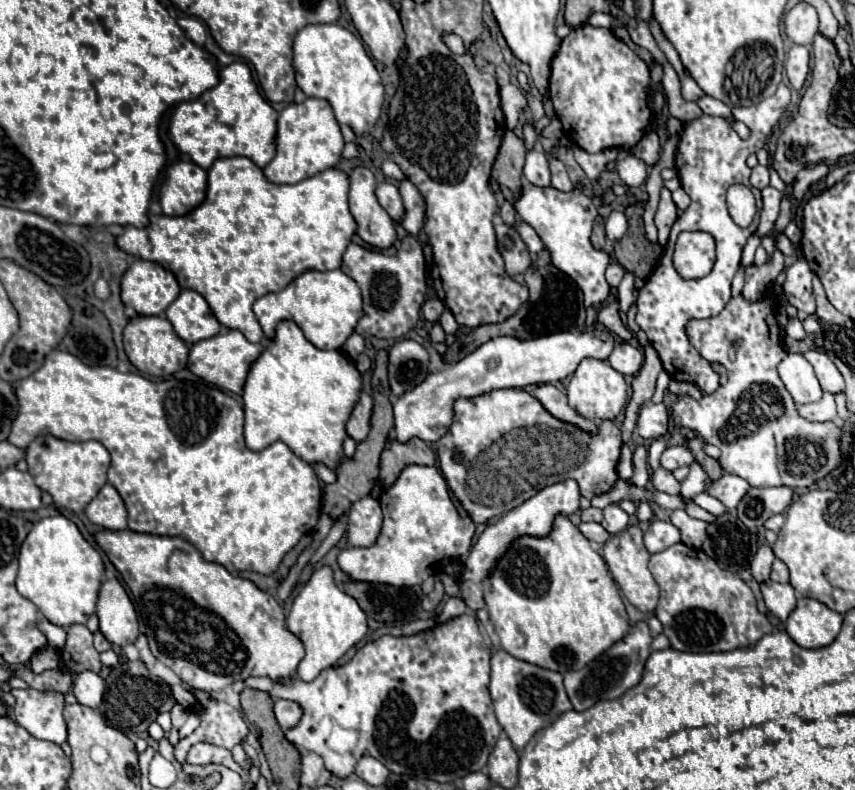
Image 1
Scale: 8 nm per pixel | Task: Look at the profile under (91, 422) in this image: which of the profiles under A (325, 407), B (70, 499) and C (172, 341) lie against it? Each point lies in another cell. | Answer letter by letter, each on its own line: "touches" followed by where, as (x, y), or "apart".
A: touches (269, 444)
B: touches (77, 441)
C: touches (148, 376)

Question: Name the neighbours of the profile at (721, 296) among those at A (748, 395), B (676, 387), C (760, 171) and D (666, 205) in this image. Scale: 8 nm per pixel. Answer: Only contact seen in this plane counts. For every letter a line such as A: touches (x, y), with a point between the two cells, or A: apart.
A: touches (702, 317)
B: touches (692, 384)
C: touches (750, 182)
D: touches (670, 229)

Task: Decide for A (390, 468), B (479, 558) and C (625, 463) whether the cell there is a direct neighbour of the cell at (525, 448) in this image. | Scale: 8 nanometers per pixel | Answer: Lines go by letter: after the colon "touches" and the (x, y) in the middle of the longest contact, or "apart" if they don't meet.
A: touches (435, 455)
B: touches (543, 488)
C: touches (619, 461)

